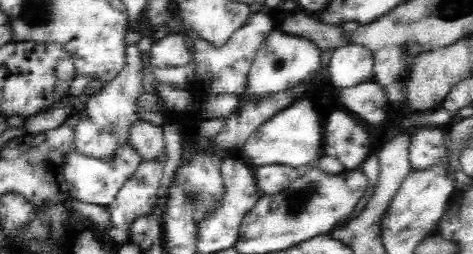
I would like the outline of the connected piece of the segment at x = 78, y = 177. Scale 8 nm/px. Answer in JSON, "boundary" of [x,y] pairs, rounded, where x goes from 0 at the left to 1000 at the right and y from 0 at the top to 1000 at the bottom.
{"boundary":[[[245,551],[245,567],[237,567],[237,598],[228,598],[228,614],[195,618],[144,606],[131,650],[142,752],[152,780],[169,795],[228,819],[245,795],[245,772],[260,752],[271,709],[283,701],[285,677],[294,669],[294,646],[304,626],[302,602],[271,551]]]}

